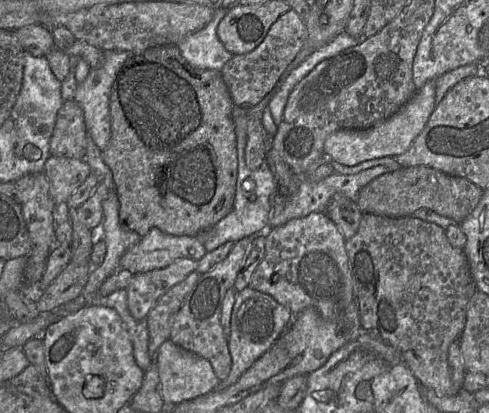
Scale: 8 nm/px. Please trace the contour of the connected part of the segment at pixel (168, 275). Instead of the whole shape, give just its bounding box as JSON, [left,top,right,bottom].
[125,258,198,321]

